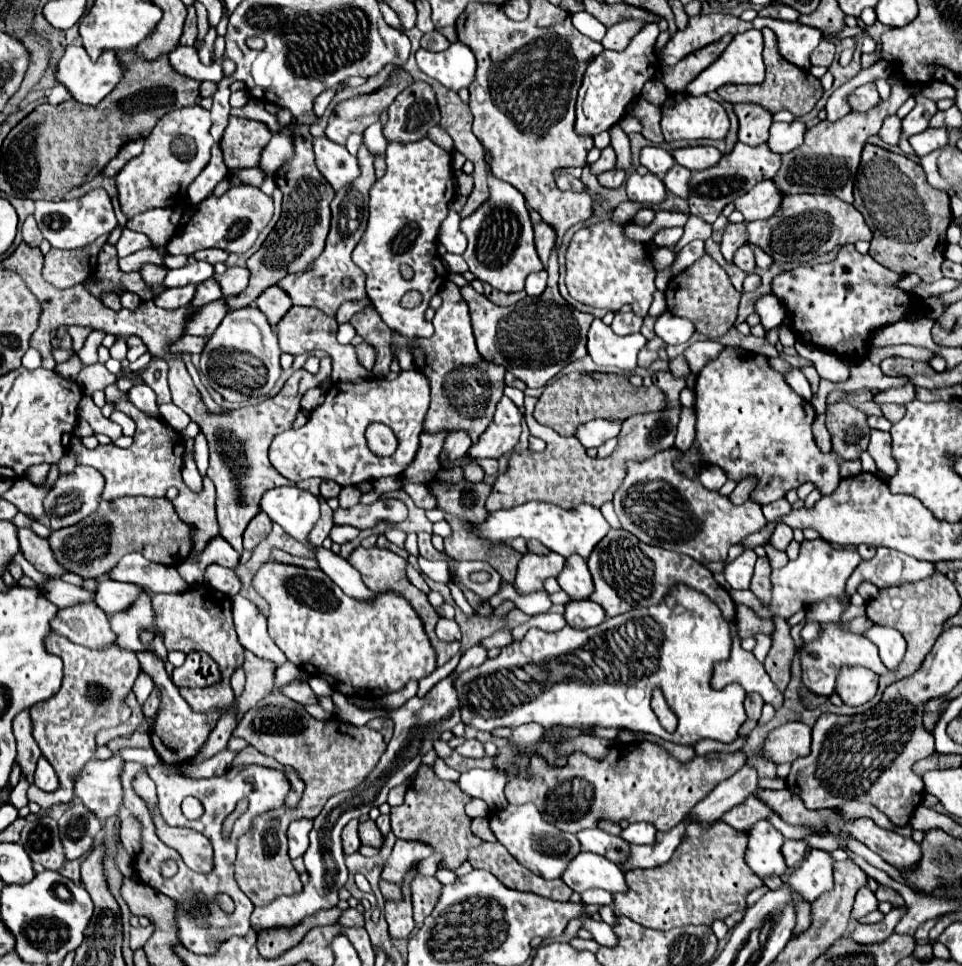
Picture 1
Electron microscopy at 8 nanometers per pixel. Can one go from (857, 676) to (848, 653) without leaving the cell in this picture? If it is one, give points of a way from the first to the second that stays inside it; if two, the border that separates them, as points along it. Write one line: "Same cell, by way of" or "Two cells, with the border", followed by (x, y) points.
Two cells, with the border (835, 692), (836, 682), (839, 673), (844, 669), (844, 666), (861, 666), (873, 671), (873, 673), (876, 673), (879, 676)

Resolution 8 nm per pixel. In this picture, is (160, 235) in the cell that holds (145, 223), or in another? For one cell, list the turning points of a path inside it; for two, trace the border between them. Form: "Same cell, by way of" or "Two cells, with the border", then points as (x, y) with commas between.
Same cell, by way of (154, 226)

